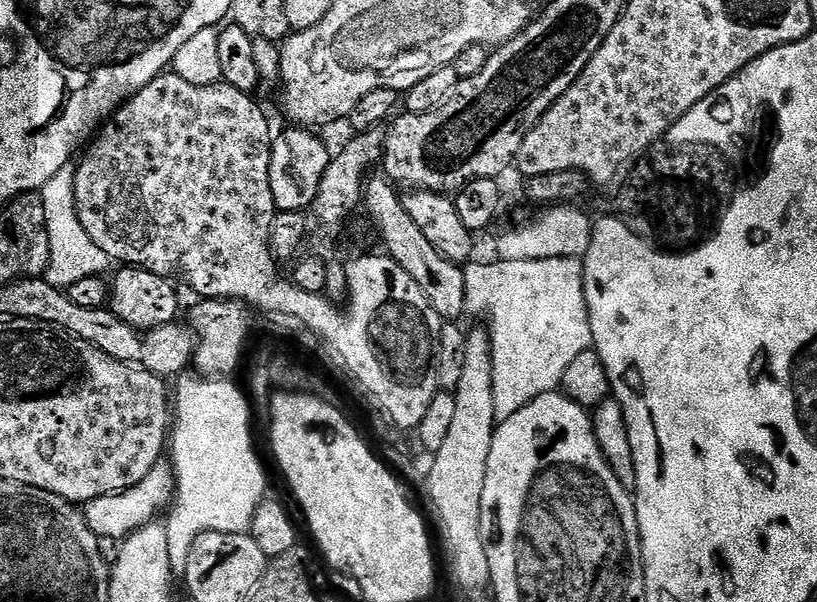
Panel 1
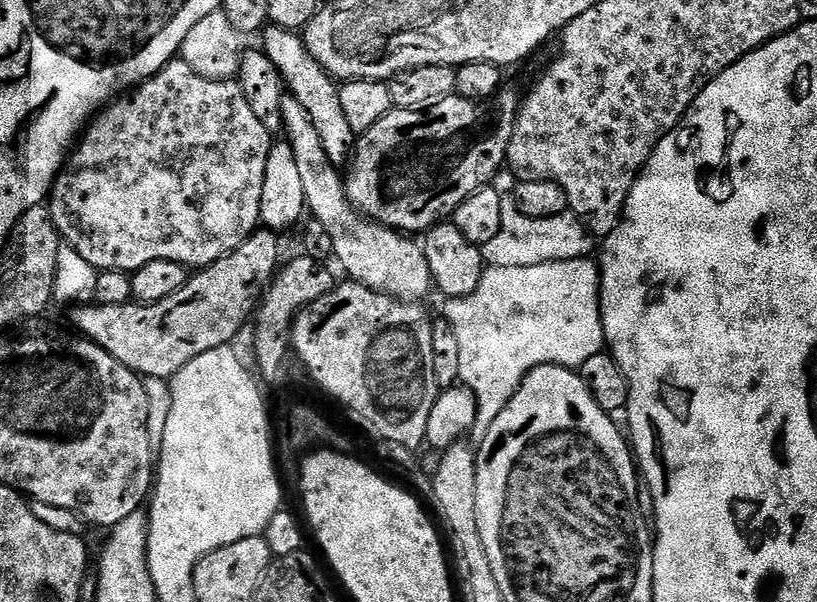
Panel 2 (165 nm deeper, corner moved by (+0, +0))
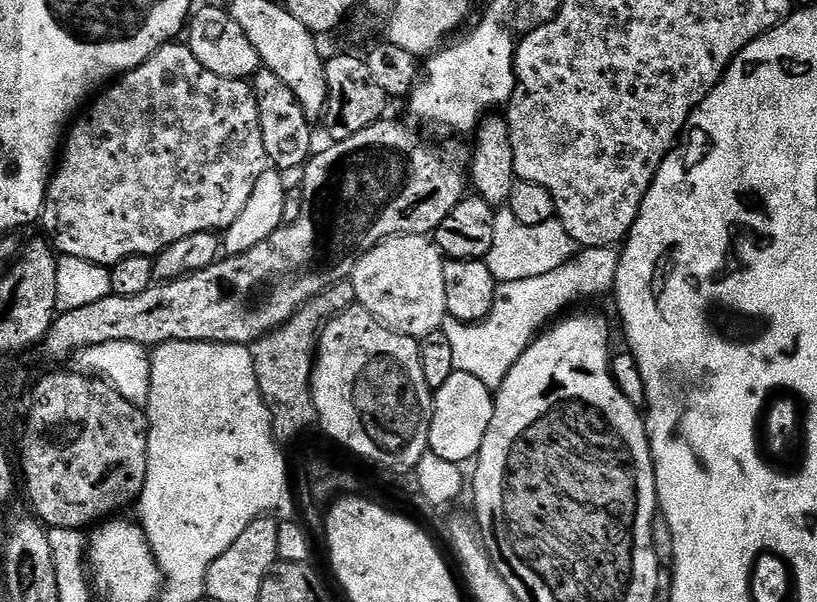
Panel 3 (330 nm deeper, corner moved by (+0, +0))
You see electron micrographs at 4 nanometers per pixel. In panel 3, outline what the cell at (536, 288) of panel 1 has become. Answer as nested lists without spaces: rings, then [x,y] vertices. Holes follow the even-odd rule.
[[[617,247],[585,248],[577,251],[570,262],[558,266],[558,270],[542,274],[542,278],[524,281],[518,288],[520,312],[494,310],[487,320],[475,325],[476,344],[454,343],[456,371],[474,374],[474,378],[481,380],[487,388],[500,389],[506,374],[510,374],[510,366],[514,366],[514,362],[522,358],[525,350],[549,327],[553,318],[567,313],[567,308],[579,300],[588,300],[591,296],[604,296],[607,292],[609,295],[615,289],[619,261],[620,252]]]

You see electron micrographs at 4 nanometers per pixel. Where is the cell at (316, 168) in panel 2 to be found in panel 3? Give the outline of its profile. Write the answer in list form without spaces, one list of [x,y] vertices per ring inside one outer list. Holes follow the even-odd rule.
[[[391,236],[382,244],[376,244],[354,266],[351,274],[356,304],[374,314],[387,328],[406,334],[409,338],[419,338],[431,332],[441,331],[444,320],[449,319],[446,306],[445,255],[440,251],[435,239],[426,236]]]

